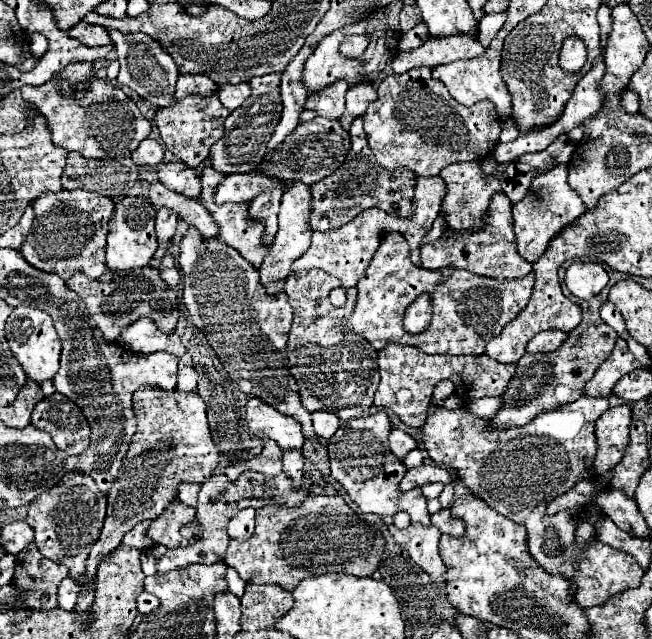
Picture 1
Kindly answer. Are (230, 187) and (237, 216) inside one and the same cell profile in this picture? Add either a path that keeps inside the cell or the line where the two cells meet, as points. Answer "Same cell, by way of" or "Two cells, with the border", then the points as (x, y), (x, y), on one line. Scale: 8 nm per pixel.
Two cells, with the border (217, 187), (215, 188), (215, 194), (213, 194), (213, 200), (217, 202), (231, 201), (236, 203), (250, 203)

